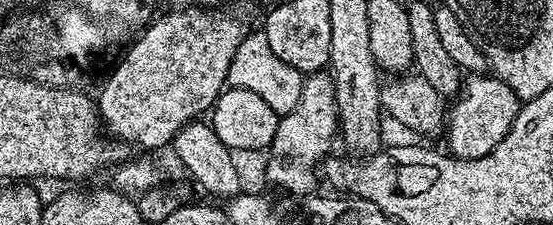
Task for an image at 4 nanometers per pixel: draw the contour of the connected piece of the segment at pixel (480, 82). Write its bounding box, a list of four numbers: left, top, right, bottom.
[444,75,520,161]

